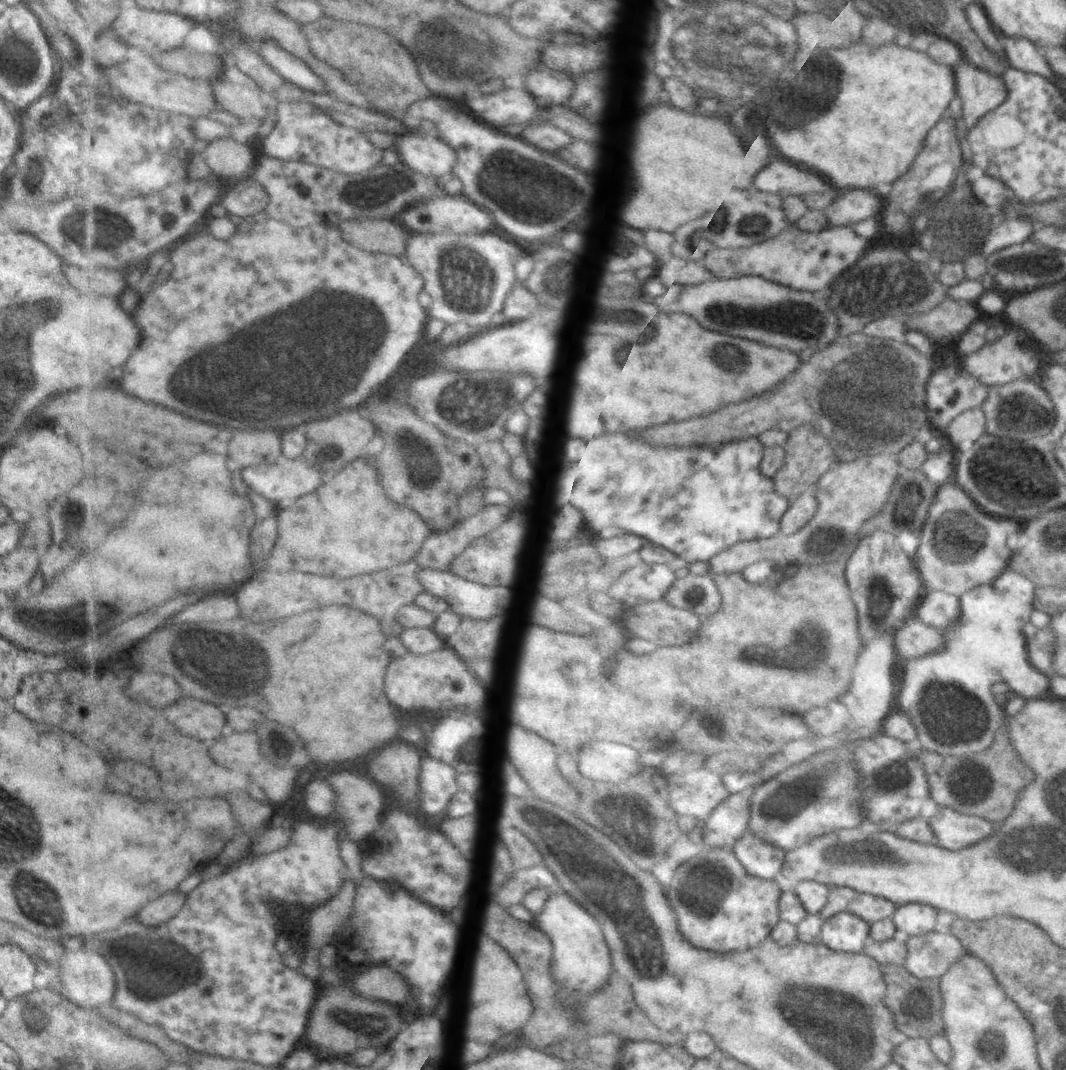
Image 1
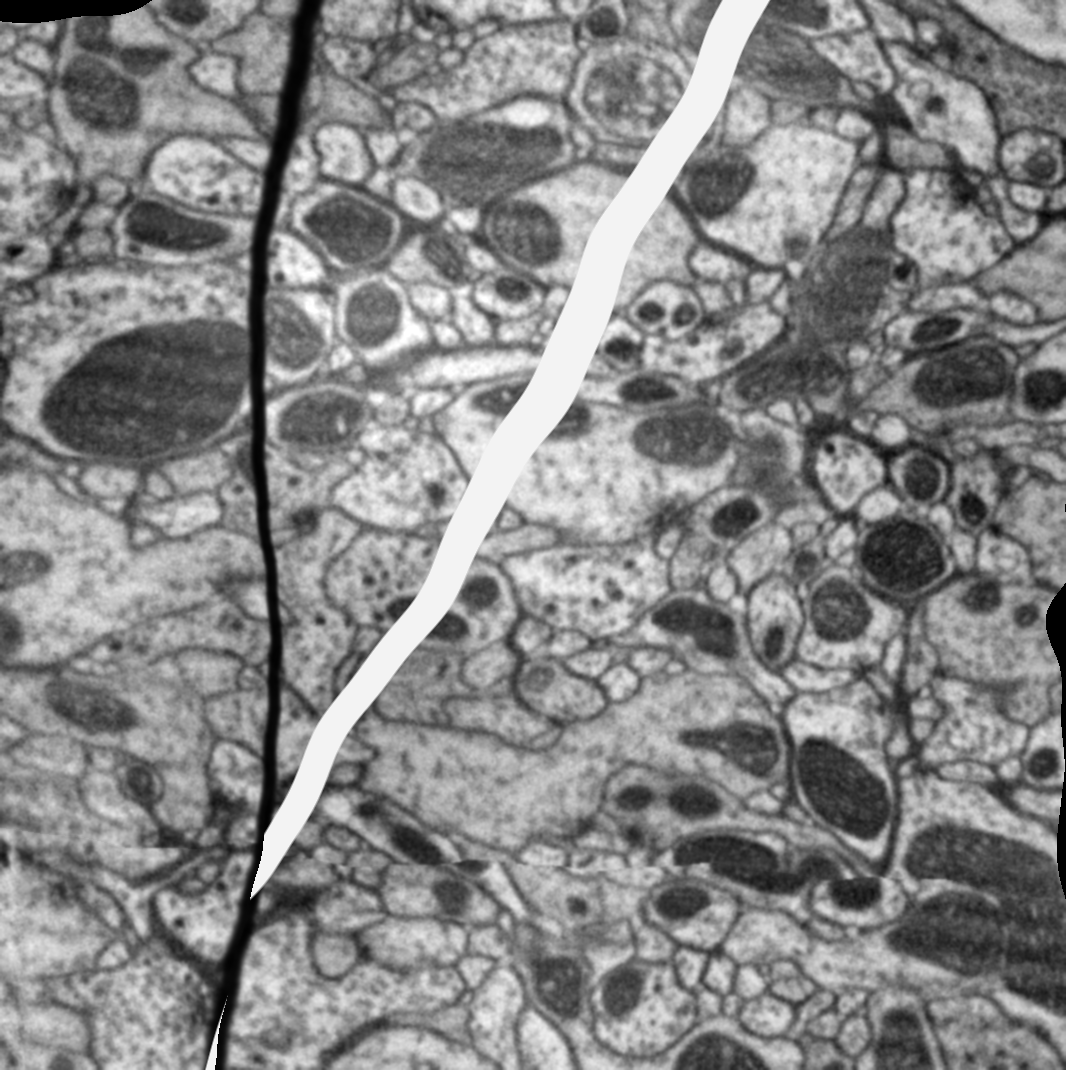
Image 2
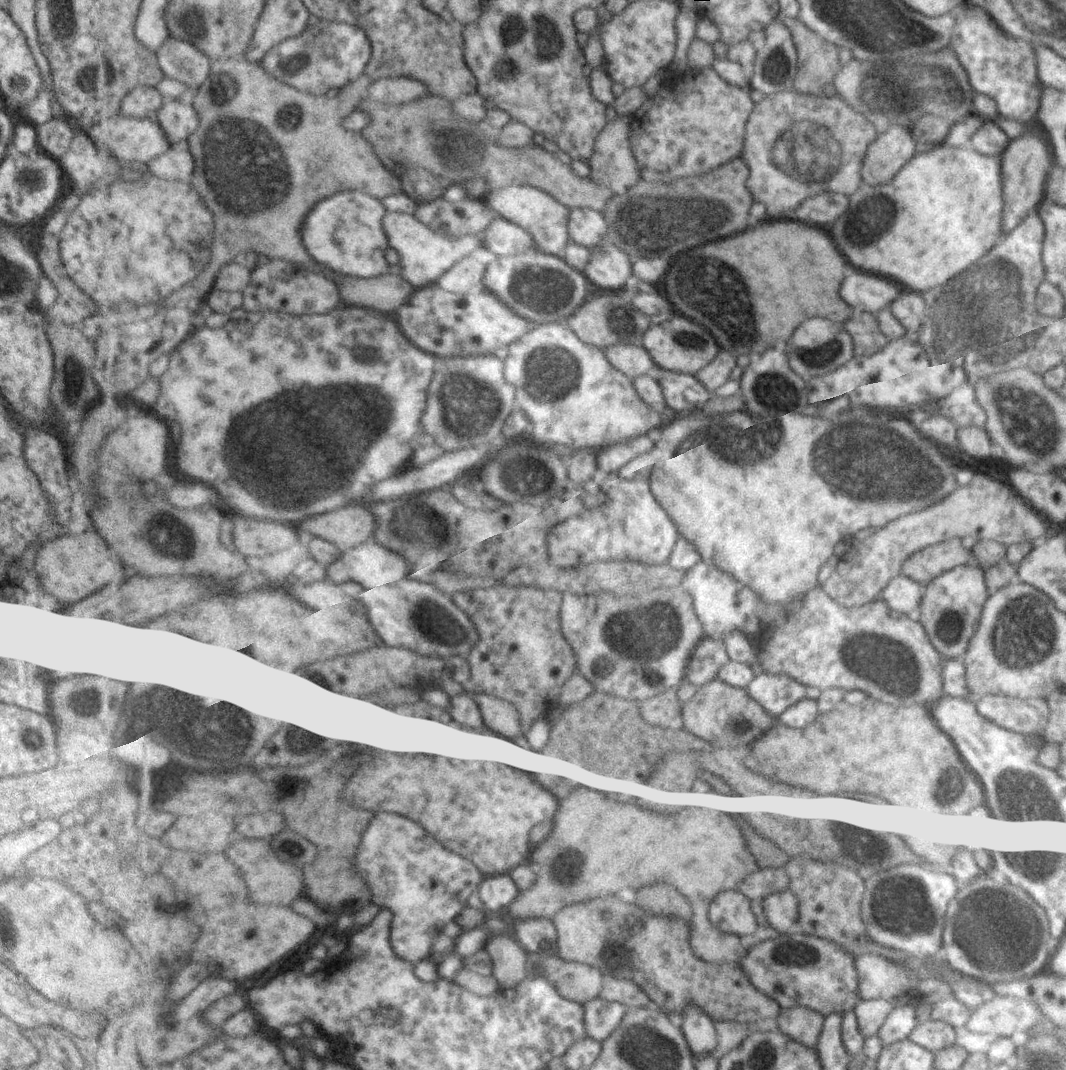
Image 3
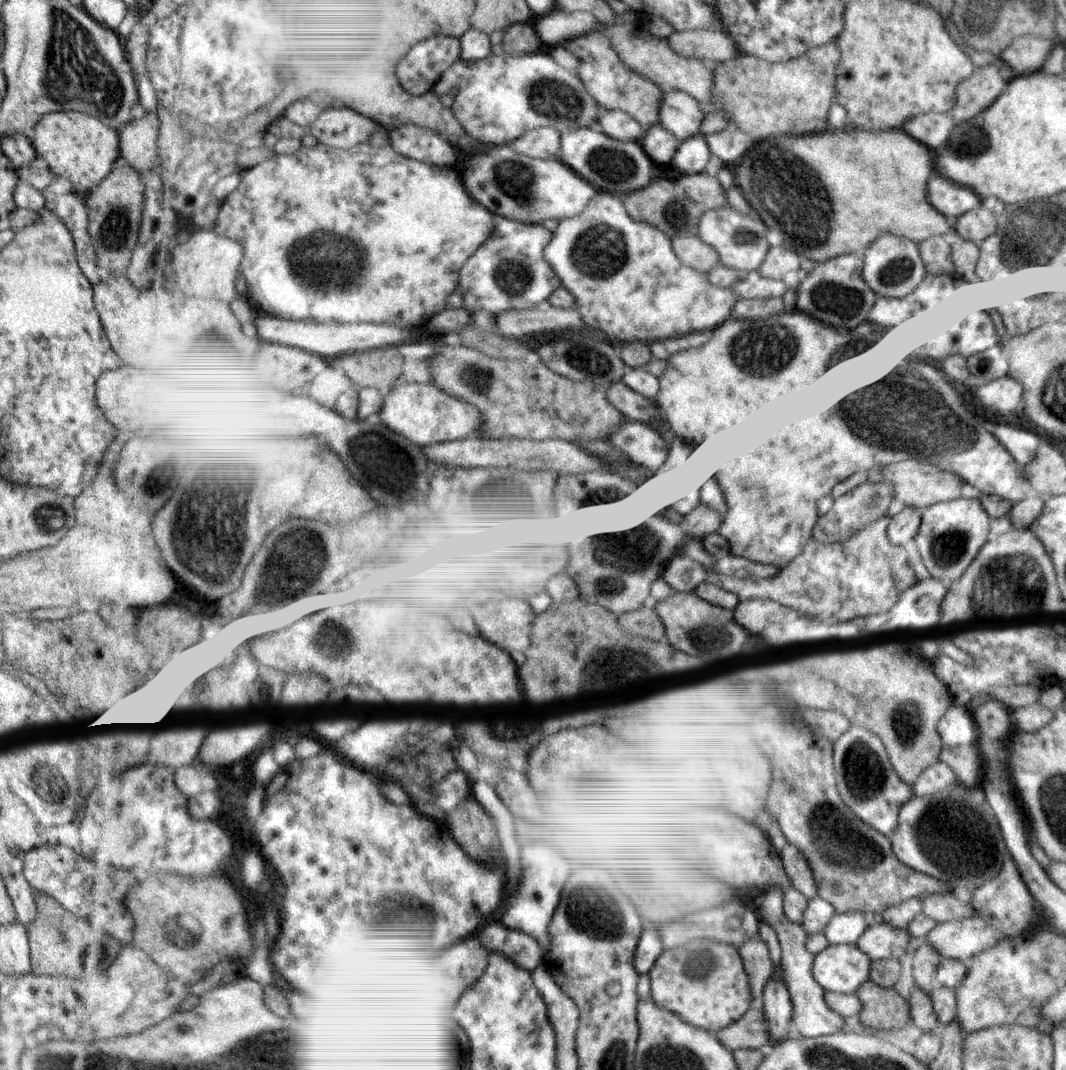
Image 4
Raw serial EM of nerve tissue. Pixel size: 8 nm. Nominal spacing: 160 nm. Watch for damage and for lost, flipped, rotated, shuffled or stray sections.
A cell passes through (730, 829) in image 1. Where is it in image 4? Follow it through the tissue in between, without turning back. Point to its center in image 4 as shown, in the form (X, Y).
(755, 952)

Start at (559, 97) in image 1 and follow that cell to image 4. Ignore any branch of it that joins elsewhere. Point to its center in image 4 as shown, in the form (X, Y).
(682, 114)

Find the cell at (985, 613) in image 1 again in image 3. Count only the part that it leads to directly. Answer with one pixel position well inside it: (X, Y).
(1034, 811)

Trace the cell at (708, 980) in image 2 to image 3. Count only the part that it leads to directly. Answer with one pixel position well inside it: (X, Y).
(870, 1015)

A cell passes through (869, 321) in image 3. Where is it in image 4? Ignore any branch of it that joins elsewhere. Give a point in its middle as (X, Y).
(935, 253)

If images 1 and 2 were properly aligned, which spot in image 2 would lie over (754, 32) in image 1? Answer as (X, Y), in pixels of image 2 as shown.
(645, 75)

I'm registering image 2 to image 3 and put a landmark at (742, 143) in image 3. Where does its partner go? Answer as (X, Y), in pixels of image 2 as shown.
(576, 87)

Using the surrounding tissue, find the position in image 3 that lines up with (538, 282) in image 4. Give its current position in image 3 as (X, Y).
(496, 423)

